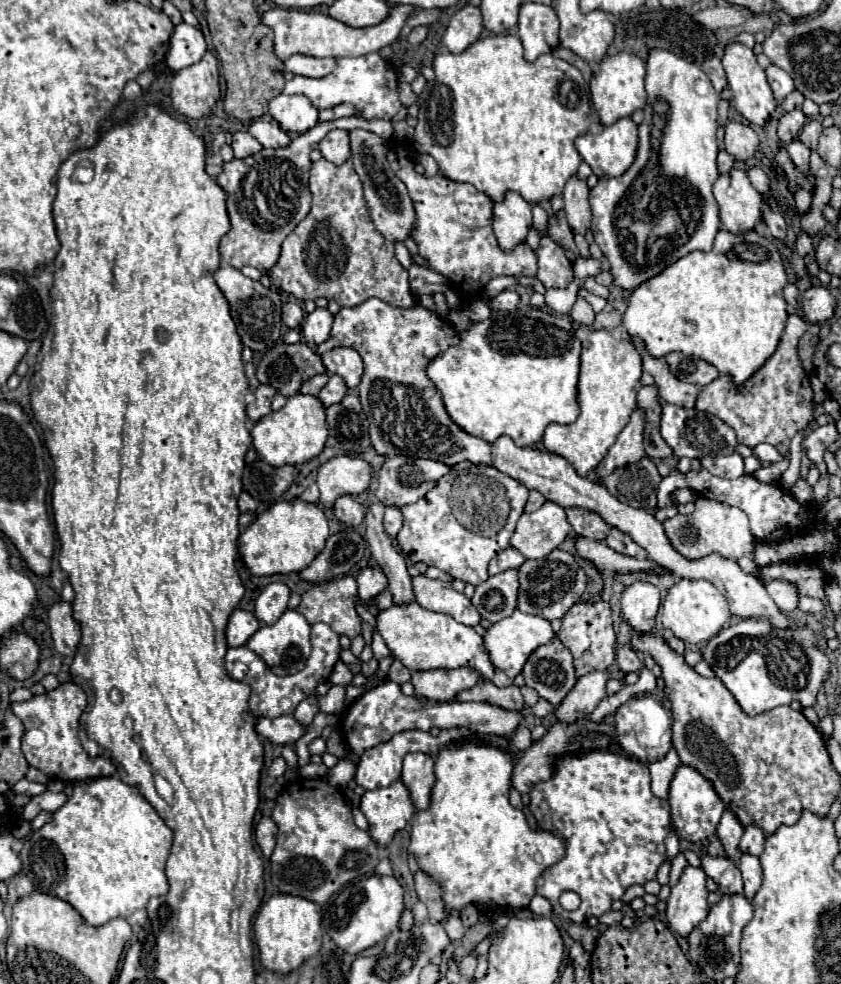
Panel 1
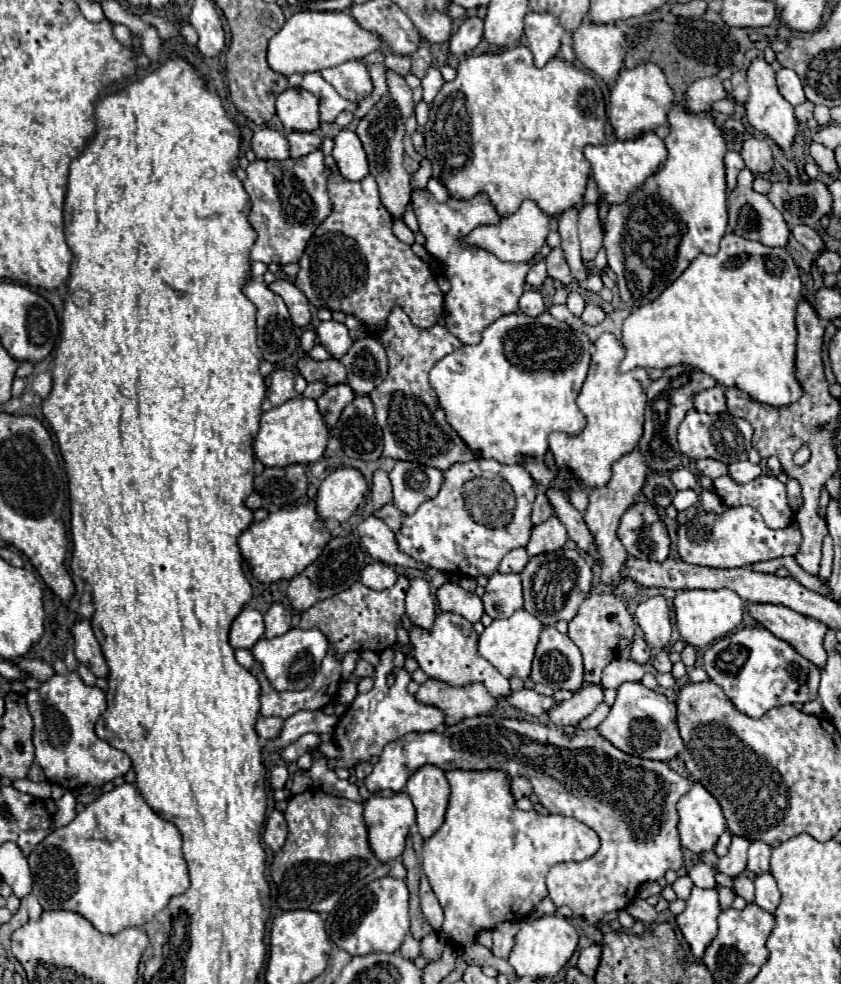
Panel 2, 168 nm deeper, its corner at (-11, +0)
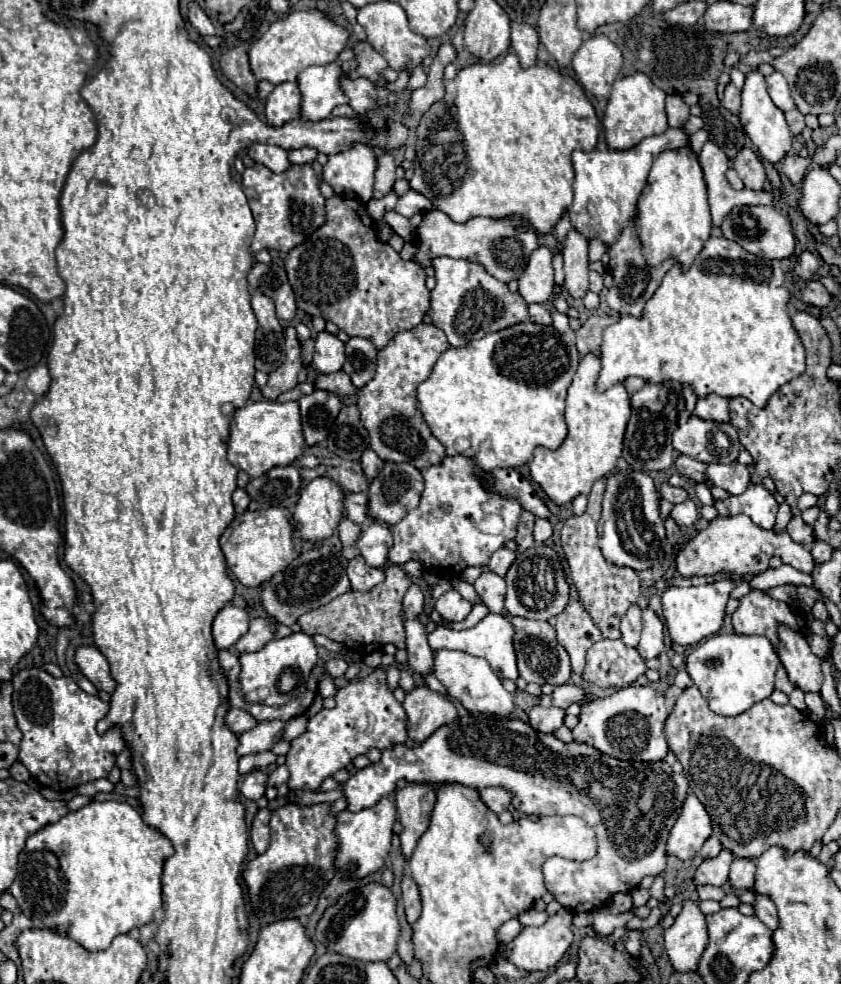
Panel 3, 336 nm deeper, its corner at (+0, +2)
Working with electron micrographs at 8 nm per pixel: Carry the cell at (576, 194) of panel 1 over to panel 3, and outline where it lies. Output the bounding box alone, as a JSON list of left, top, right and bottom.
[564,227,588,299]

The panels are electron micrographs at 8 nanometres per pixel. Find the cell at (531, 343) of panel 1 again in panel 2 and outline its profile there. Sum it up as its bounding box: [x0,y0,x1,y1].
[431,311,591,465]

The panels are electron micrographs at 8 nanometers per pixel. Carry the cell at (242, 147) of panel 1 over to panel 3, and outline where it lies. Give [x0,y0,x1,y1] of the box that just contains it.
[248,143,290,173]

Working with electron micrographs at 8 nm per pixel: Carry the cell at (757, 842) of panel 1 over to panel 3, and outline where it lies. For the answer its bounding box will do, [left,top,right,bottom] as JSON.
[730,857,756,891]

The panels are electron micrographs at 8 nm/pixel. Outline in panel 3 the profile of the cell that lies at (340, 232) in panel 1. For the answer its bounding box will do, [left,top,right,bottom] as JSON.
[284,197,430,349]

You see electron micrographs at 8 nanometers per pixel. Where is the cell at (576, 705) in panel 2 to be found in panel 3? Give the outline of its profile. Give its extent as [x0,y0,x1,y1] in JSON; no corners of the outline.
[528,705,566,733]

